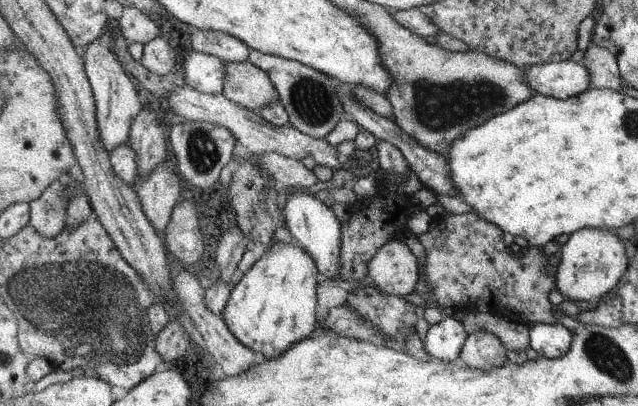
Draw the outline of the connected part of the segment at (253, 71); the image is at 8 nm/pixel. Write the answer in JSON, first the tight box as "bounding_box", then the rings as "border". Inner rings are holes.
{"bounding_box":[223,62,280,112],"border":[[[251,62],[227,63],[223,95],[242,108],[255,112],[279,101],[280,95],[269,76]]]}

